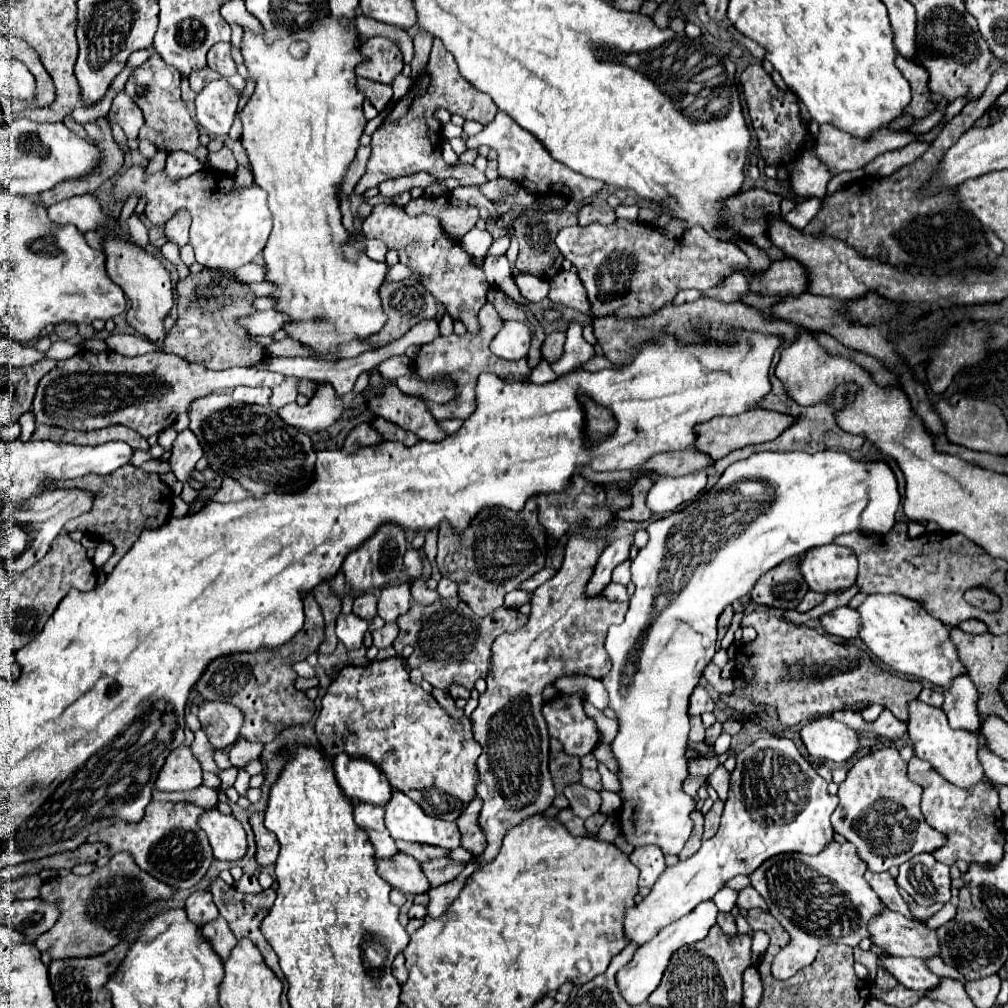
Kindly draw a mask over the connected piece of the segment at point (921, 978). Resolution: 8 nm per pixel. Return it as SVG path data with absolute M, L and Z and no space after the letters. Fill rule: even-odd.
M879 957L879 963L905 987L915 991L931 991L941 983L939 975L933 975L923 959L915 957Z

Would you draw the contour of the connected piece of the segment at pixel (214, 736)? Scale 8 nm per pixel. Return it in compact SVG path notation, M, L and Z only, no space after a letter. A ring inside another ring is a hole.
M219 701L199 703L199 721L215 749L225 749L237 741L243 715L237 707Z

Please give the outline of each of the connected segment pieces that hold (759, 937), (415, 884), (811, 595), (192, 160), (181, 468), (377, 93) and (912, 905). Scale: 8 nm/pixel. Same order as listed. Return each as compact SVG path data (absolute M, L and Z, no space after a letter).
M757 931L753 935L753 947L751 947L751 965L757 965L759 959L765 955L769 945L769 937L763 931Z
M397 853L393 859L377 859L377 871L395 889L411 895L427 893L431 889L421 863L405 853Z
M809 591L807 595L805 595L805 599L799 603L799 607L797 607L797 611L799 613L805 613L805 611L811 611L815 605L819 605L819 603L823 603L823 599L825 599L825 595L823 593L815 593L815 591Z
M175 151L175 153L167 153L167 167L165 173L171 179L181 179L187 177L195 171L201 171L201 161L197 161L197 157L193 157L191 153L185 151Z
M191 429L177 433L177 439L173 441L173 449L169 457L175 477L179 481L187 481L191 477L191 471L195 469L195 463L201 459L201 455L203 455L203 449Z
M363 77L357 79L357 85L365 93L365 97L371 99L371 103L378 112L383 111L389 105L388 103L391 101L391 87L389 85L383 85L383 83L377 83L371 79L363 79Z
M903 895L903 899L905 899L905 903L909 905L909 911L911 911L911 915L915 917L915 919L921 919L921 921L925 921L925 919L929 919L929 917L933 917L943 905L931 905L931 907L921 907L921 905L917 905L915 901L913 901L913 897L911 895Z

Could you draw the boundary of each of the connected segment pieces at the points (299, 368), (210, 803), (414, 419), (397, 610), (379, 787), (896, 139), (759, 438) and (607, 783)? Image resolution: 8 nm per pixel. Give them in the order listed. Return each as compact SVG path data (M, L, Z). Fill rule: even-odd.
M381 347L377 351L367 351L363 355L351 357L351 359L341 359L341 361L317 361L317 359L301 359L301 357L265 357L265 361L257 363L257 365L249 365L251 369L267 369L267 371L275 371L275 373L283 373L283 375L293 375L293 377L307 377L307 379L317 379L323 383L333 385L333 389L337 391L337 395L347 395L353 390L353 385L357 381L357 377L363 371L375 369L383 359L391 357L393 353L389 351L389 347Z
M201 785L199 789L185 791L185 793L163 793L163 791L153 791L153 799L171 799L171 801L191 801L203 809L211 809L217 805L217 791L211 787Z
M395 385L387 387L383 395L371 399L369 403L369 409L373 413L393 421L405 431L415 433L419 439L441 441L447 437L447 433L439 427L439 423L433 419L429 407L423 401L413 395L401 393Z
M391 585L385 587L379 593L379 617L383 621L395 621L399 615L407 613L411 607L411 593L409 593L409 585Z
M339 753L337 757L333 757L333 767L339 787L353 801L381 807L389 803L393 787L373 763L359 757L349 757L347 753Z
M821 125L819 129L819 135L817 135L817 155L821 157L821 161L825 161L831 169L833 175L837 173L843 173L843 171L857 171L857 169L863 169L863 165L867 165L869 161L873 161L877 155L881 153L887 153L887 151L893 151L893 149L901 149L909 143L915 141L915 135L907 129L903 131L889 131L889 129L883 129L883 131L877 131L869 141L857 141L853 139L851 135L831 127L831 125Z
M749 409L749 411L745 411L741 415L733 415L733 417L715 417L715 419L707 421L705 425L697 425L697 429L693 429L697 433L697 445L693 445L693 449L701 451L701 453L709 455L713 461L717 461L741 447L773 441L791 425L793 425L793 417L789 417L789 415L785 417L783 413L775 413L775 411L767 411L767 409Z
M599 763L599 769L597 769L603 777L603 789L607 791L613 791L613 793L621 793L621 783L619 783L619 777L615 773L611 773L605 765Z

